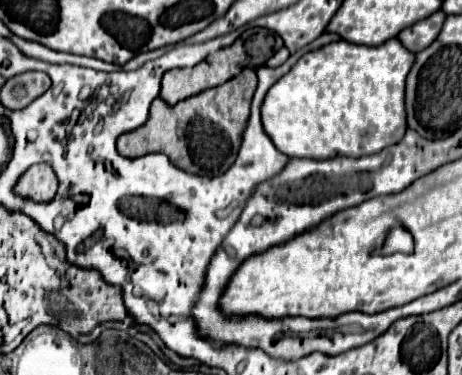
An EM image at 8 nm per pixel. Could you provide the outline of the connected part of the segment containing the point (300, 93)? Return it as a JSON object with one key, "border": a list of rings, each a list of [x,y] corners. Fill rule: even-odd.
{"border":[[[392,38],[380,46],[366,48],[338,40],[318,50],[304,54],[288,74],[284,74],[264,96],[262,102],[262,126],[274,146],[290,158],[314,158],[326,160],[332,156],[366,156],[392,146],[406,132],[406,112],[402,106],[402,90],[406,74],[410,72],[412,52]]]}

